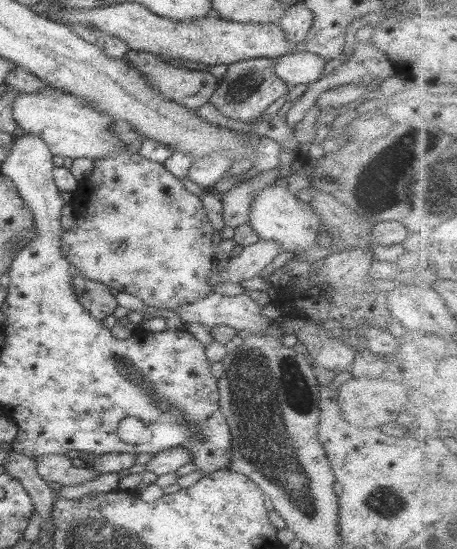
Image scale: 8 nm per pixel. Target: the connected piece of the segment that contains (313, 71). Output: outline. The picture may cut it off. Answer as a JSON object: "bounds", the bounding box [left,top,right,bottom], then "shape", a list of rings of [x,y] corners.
{"bounds":[274,49,328,85],"shape":[[[306,49],[290,52],[276,58],[274,73],[287,85],[311,84],[320,79],[328,60]]]}

